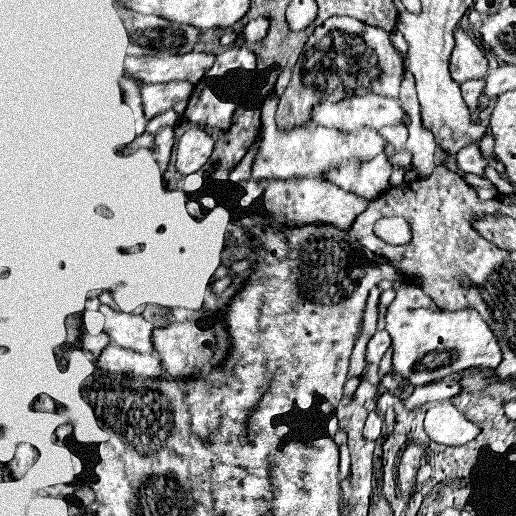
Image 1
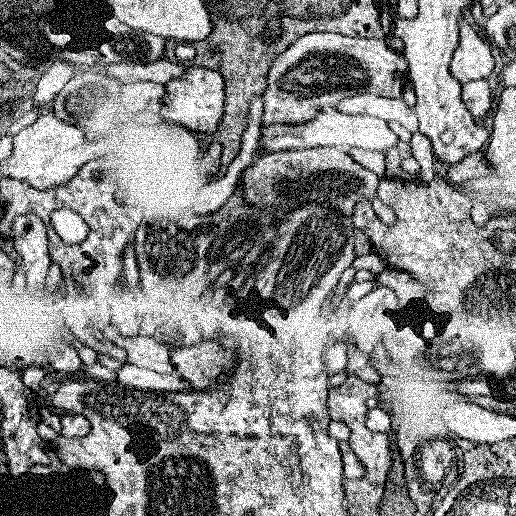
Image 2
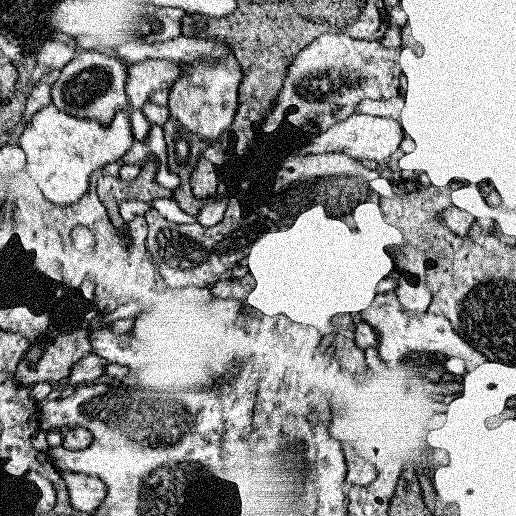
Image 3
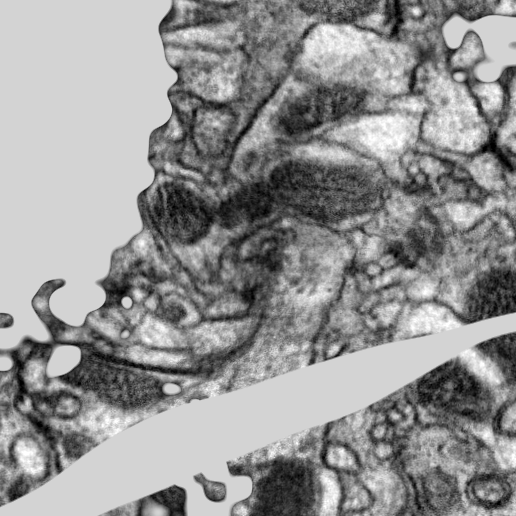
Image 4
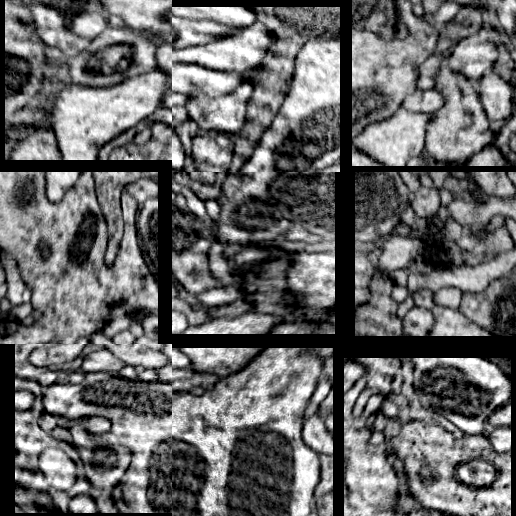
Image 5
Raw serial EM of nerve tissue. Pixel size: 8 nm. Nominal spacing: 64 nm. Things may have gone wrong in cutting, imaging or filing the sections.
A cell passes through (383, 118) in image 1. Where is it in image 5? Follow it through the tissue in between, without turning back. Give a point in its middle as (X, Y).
(424, 102)

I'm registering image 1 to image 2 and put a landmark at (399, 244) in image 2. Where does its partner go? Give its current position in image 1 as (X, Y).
(414, 250)

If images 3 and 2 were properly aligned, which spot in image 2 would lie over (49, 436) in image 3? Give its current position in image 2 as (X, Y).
(53, 423)

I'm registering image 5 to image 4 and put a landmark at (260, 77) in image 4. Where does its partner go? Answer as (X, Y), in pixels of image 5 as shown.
(257, 104)

